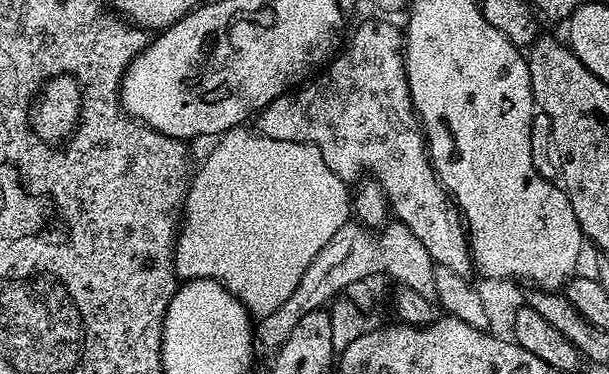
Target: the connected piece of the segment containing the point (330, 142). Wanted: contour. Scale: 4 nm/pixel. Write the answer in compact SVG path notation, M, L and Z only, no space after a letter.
M370 20L360 25L351 36L349 33L344 47L325 65L324 70L319 71L309 82L275 98L268 107L257 113L257 120L257 131L268 138L316 146L320 154L324 154L324 162L328 162L330 169L341 180L358 182L365 177L362 176L365 172L371 172L374 175L371 177L384 190L391 213L401 224L408 226L416 238L420 238L424 250L428 250L435 265L446 266L465 277L471 275L470 241L462 213L434 173L422 125L418 113L414 111L406 77L404 36L399 25L397 28L386 20Z

